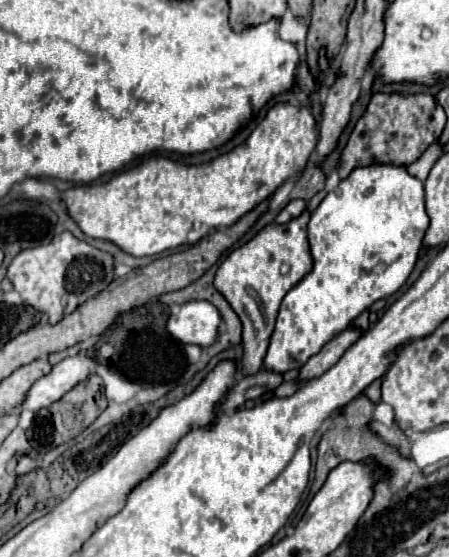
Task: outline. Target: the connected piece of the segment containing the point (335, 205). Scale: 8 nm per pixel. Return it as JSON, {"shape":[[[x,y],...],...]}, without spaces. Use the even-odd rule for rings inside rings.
{"shape":[[[364,167],[352,171],[344,181],[340,181],[338,189],[330,191],[310,217],[308,241],[314,269],[286,293],[280,305],[276,329],[270,337],[268,353],[264,357],[264,369],[272,373],[300,369],[312,355],[320,351],[324,343],[328,343],[328,339],[344,331],[344,327],[348,327],[360,311],[378,299],[394,295],[406,283],[418,261],[426,229],[428,215],[424,209],[424,185],[416,177],[408,175],[406,167]],[[378,263],[386,265],[382,273],[374,271]]]}

